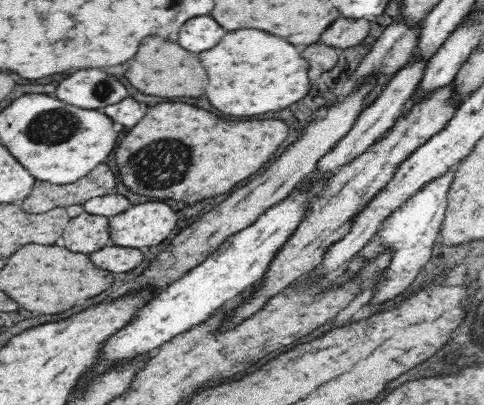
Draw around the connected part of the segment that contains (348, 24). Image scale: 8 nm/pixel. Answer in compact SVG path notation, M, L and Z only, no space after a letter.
M364 18L362 21L354 21L354 19L338 19L334 21L334 25L330 25L330 29L326 29L326 33L322 35L322 43L330 45L330 47L340 47L340 49L350 49L360 45L368 33L370 33L371 19Z

